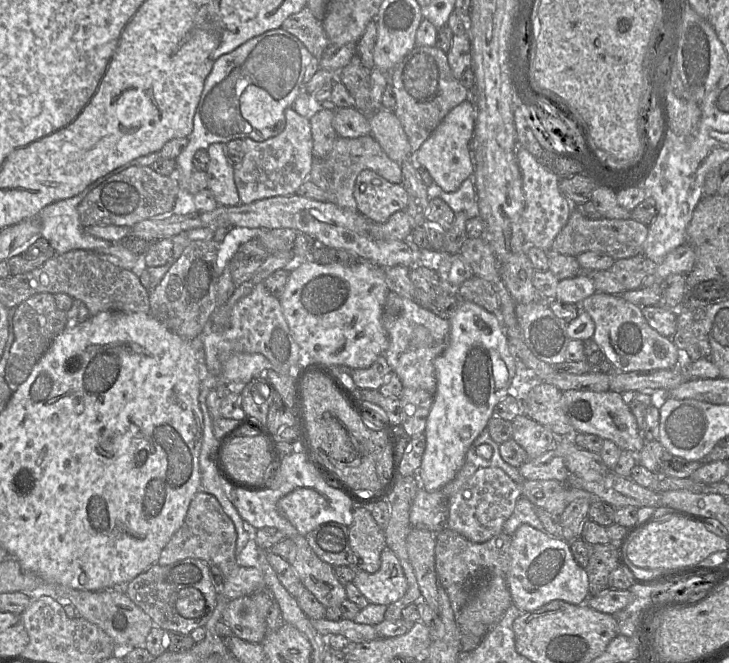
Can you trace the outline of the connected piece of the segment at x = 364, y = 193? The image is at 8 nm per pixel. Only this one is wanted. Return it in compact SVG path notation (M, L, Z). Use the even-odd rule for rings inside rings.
M363 170L357 176L353 196L357 204L357 211L373 223L386 222L392 214L405 210L408 205L407 192L401 183L391 183L372 170Z

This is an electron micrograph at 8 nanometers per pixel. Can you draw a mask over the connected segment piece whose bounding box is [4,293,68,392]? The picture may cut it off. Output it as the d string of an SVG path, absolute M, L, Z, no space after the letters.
M51 293L35 294L19 304L12 315L14 341L10 348L4 378L12 392L27 380L33 367L48 351L54 339L68 326L66 312L57 308Z

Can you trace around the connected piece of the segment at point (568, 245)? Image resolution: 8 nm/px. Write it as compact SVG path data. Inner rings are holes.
M573 208L567 224L555 237L550 252L577 257L581 253L595 251L616 261L642 254L647 235L648 226L632 218L590 220Z

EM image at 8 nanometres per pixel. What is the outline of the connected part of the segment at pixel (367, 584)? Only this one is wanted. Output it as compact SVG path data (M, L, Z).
M389 548L381 553L381 566L376 573L360 570L354 585L371 604L389 606L402 598L408 582L399 559Z

